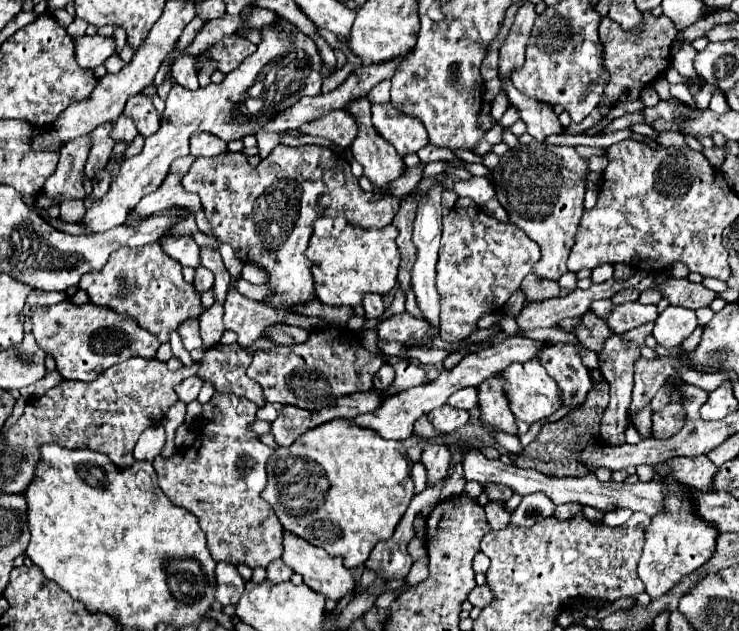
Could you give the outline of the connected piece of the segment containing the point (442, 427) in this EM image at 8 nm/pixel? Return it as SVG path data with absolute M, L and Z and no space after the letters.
M442 405L428 413L428 421L442 433L452 433L468 423L468 411L464 409L454 409L450 405Z

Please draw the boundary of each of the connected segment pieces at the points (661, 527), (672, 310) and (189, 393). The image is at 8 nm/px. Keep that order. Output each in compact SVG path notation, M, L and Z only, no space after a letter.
M666 477L662 481L666 485L666 501L664 501L666 513L652 517L652 523L646 529L644 553L638 563L638 577L646 585L646 593L652 599L666 595L688 573L702 567L708 561L708 557L712 557L716 547L716 537L718 537L716 529L710 523L700 521L694 515L692 503L688 499L688 491L684 489L684 485L676 483L672 477Z
M668 305L654 323L654 339L661 346L670 349L679 347L686 337L692 335L692 329L698 327L696 311Z
M198 375L184 379L184 381L176 387L178 399L180 399L182 403L192 403L192 401L196 401L196 399L198 399L198 393L200 393L200 387L202 387L202 379L200 379Z

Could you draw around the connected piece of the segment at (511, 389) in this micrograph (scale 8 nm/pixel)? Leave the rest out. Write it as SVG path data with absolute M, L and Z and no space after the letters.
M532 359L524 365L520 363L512 363L510 367L506 367L502 371L504 377L504 391L510 399L510 407L512 413L518 421L524 423L538 423L548 419L550 415L554 415L560 409L560 387L556 387L556 381L552 381L552 377L548 377L548 373L544 373L544 367L540 365L540 361Z

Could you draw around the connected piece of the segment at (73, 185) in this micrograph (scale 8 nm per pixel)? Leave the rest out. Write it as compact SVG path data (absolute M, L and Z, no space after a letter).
M82 135L64 145L56 173L44 185L44 197L56 197L56 205L72 199L84 199L82 173L88 153L92 149L92 135Z

